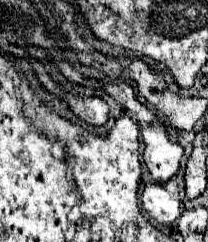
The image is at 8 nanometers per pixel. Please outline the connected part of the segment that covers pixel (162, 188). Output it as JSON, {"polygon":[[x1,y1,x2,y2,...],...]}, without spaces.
{"polygon":[[168,180,164,184,146,182,141,196,142,208,160,224,176,222,180,216,180,198,178,198,178,184,176,180]]}

